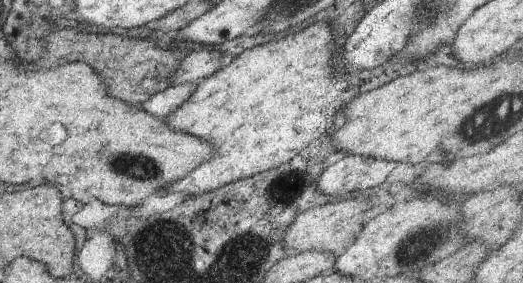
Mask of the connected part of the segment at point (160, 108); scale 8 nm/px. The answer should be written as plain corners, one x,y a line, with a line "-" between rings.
178,83
178,85
162,89
154,97
150,97
147,102
141,104
142,109
154,117
165,118
170,113
174,113
178,107
182,107
192,93
196,91
198,83

